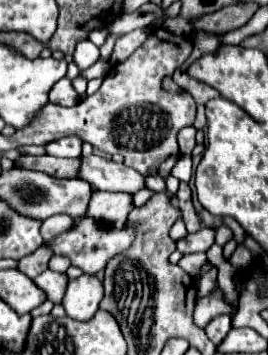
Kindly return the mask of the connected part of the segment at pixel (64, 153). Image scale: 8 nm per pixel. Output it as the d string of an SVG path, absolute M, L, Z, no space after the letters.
M66 136L66 138L58 138L56 142L48 142L48 146L44 148L46 148L46 154L52 154L52 156L78 158L82 150L82 140L74 136Z

